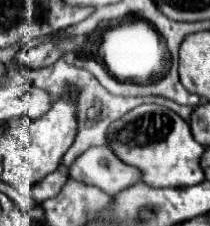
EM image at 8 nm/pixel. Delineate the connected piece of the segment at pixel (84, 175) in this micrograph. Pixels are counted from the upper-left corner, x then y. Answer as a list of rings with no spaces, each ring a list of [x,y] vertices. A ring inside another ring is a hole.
[[[108,145],[92,147],[82,153],[74,161],[74,167],[70,167],[68,175],[76,177],[76,181],[96,185],[108,195],[116,195],[118,191],[140,181],[140,171],[122,163]]]

